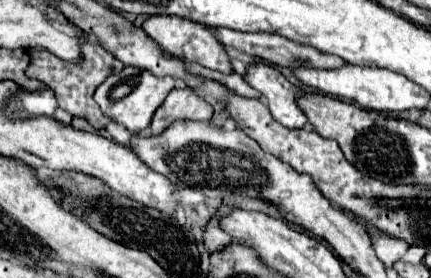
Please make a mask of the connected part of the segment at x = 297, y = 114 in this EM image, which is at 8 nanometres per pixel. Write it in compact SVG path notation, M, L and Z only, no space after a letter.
M252 66L248 68L246 82L262 92L262 102L270 108L274 118L292 130L300 130L308 124L306 114L298 106L298 98L302 96L302 90L290 84L276 68L270 66Z

